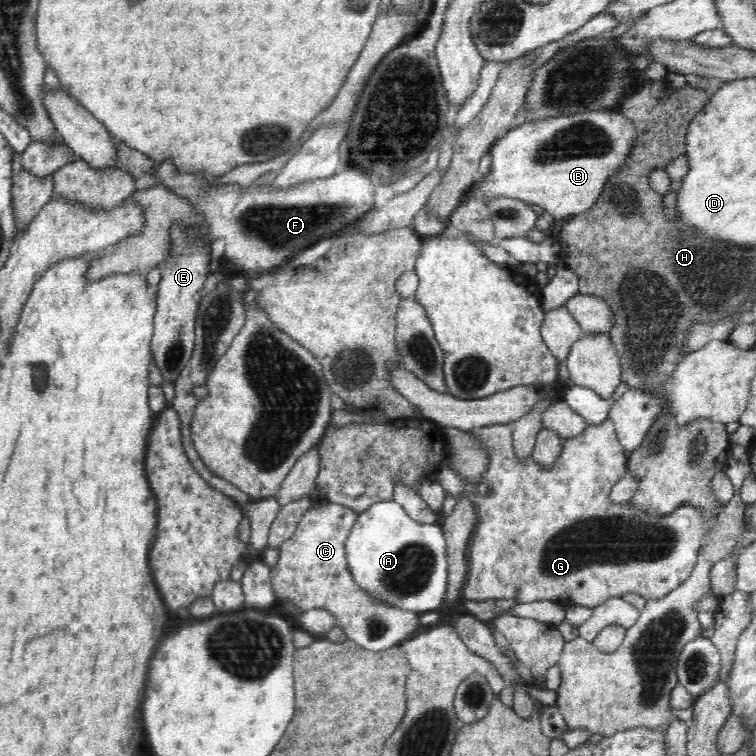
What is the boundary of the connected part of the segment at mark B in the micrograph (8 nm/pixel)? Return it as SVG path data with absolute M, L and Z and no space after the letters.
M608 109L584 110L571 113L570 116L554 116L518 123L491 146L488 153L492 160L488 174L472 183L465 196L477 198L484 203L491 197L506 196L531 205L537 204L556 220L570 218L594 207L606 180L626 164L635 134L635 127L630 119L621 112Z

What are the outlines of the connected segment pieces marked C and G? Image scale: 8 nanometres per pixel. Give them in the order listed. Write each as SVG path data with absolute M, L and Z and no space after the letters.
M321 501L308 509L295 533L279 546L279 558L271 566L271 586L276 596L292 602L302 613L324 608L334 615L347 638L369 651L386 651L390 647L420 634L420 615L386 604L380 597L358 586L348 567L346 540L358 523L359 513L340 503Z
M610 418L606 419L604 423L588 425L582 434L566 439L565 452L560 456L558 464L554 464L554 468L550 471L539 470L532 455L527 456L525 459L518 459L513 446L513 429L509 423L478 427L471 432L471 436L474 436L476 443L486 453L486 472L481 474L481 481L486 482L489 489L485 496L476 494L474 501L477 525L471 534L471 543L469 544L466 584L464 584L464 590L461 592L464 599L471 601L506 599L516 600L518 603L536 603L539 600L547 600L564 607L580 604L592 608L604 603L610 597L618 597L628 592L639 594L646 600L654 598L658 600L659 597L666 596L666 594L678 588L691 575L702 548L702 540L704 540L706 532L709 530L709 524L720 513L716 505L711 509L702 509L694 505L682 505L677 510L674 510L670 516L655 516L655 514L639 512L637 508L631 506L630 501L614 503L610 499L610 492L614 484L618 482L618 479L627 474L628 453L620 445L618 436L615 433L614 423Z

